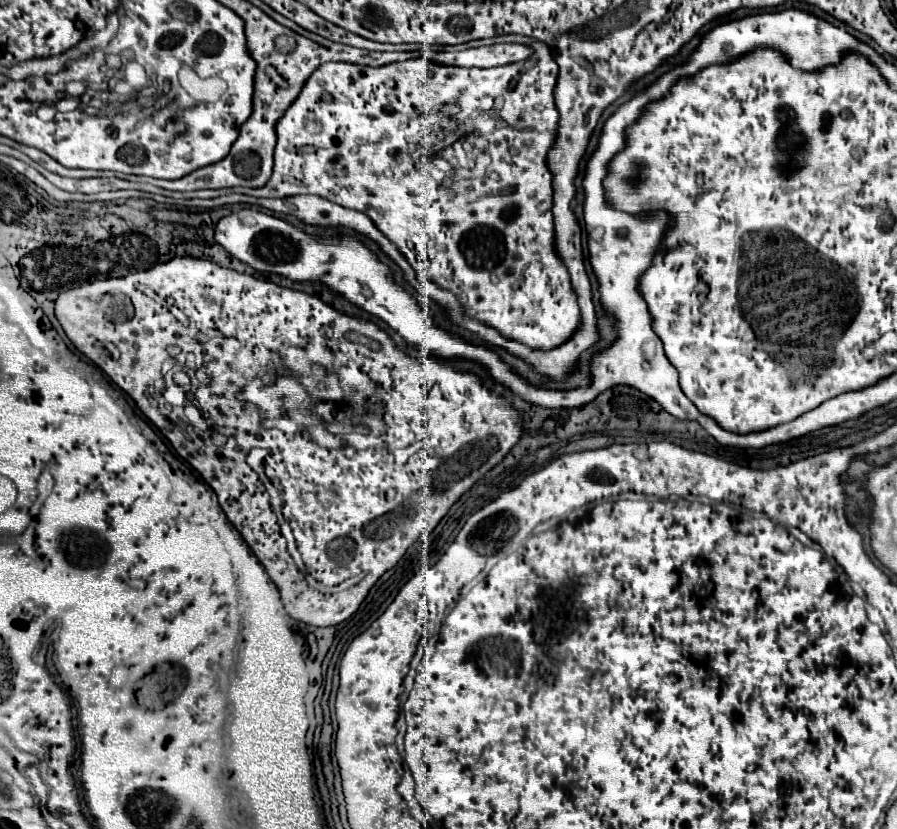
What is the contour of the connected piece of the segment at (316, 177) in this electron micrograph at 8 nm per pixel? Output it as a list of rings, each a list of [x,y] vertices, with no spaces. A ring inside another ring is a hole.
[[[518,36],[518,42],[534,46],[534,54],[528,60],[488,70],[440,66],[426,58],[382,68],[336,62],[320,66],[304,84],[290,110],[276,124],[278,148],[274,154],[274,174],[270,182],[248,192],[254,192],[254,196],[260,198],[320,194],[344,208],[366,212],[416,268],[418,278],[454,290],[469,317],[498,328],[504,336],[520,340],[530,348],[550,350],[566,342],[580,326],[580,312],[568,270],[554,252],[550,212],[552,176],[546,168],[546,152],[554,144],[558,128],[558,112],[552,98],[558,66],[544,42],[526,36]],[[494,104],[502,104],[498,116],[502,126],[508,128],[510,140],[522,140],[522,150],[518,150],[518,168],[512,170],[514,184],[506,186],[506,194],[500,194],[498,190],[492,190],[494,194],[464,194],[464,190],[502,188],[502,170],[498,170],[498,162],[490,164],[490,174],[486,174],[486,178],[442,184],[446,190],[432,182],[432,178],[418,174],[418,166],[426,154],[438,154],[458,142],[458,138],[472,132],[468,120],[474,116],[474,106]],[[426,186],[436,188],[432,204],[426,198]]]

